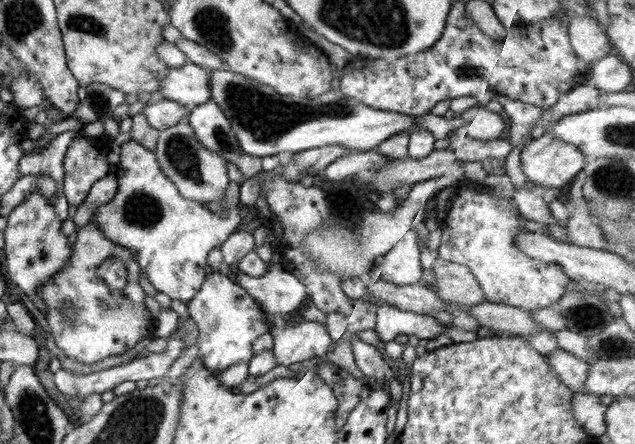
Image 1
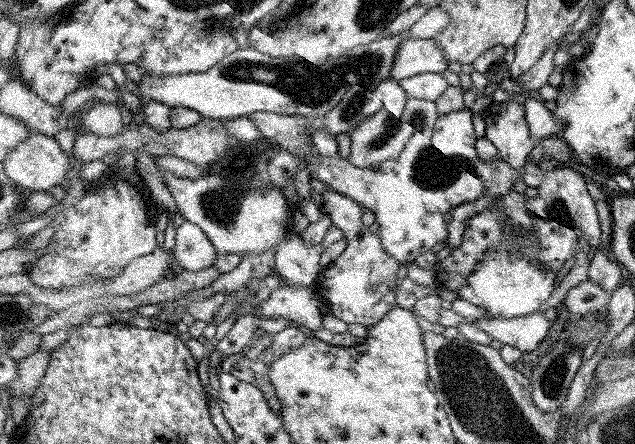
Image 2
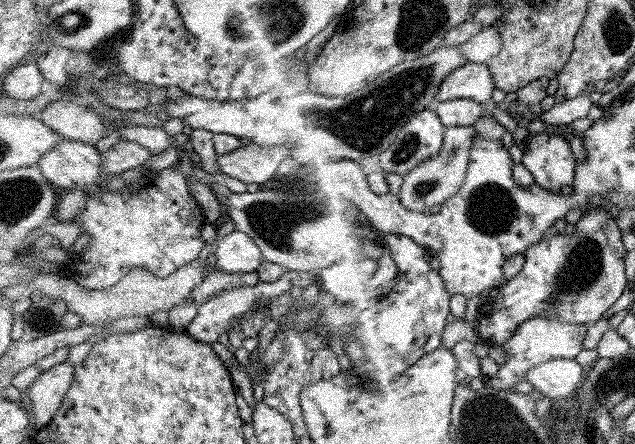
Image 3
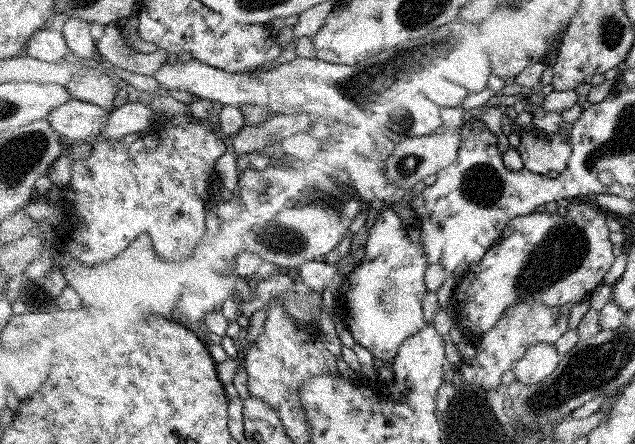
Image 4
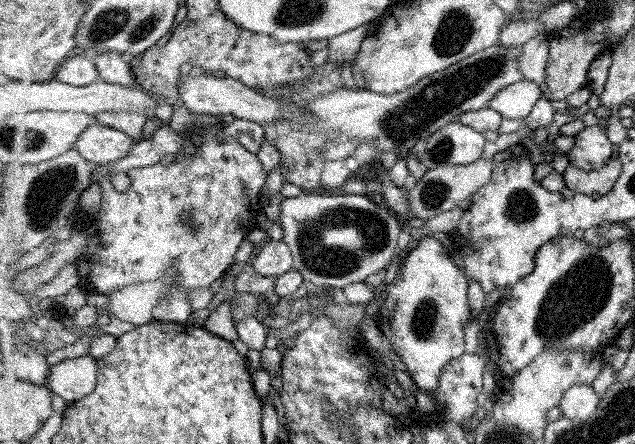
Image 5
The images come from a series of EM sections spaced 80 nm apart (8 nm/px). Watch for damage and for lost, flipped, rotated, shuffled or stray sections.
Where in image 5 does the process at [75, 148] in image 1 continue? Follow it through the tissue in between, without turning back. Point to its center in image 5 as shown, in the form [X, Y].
[586, 183]

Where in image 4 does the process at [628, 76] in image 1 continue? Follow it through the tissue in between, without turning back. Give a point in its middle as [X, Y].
[49, 46]

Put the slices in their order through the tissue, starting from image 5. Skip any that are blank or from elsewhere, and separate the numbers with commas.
5, 4, 3, 2, 1

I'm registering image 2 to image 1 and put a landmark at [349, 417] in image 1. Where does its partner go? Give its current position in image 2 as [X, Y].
[256, 391]

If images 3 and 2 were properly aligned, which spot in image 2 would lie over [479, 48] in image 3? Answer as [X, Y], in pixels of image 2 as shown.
[437, 23]

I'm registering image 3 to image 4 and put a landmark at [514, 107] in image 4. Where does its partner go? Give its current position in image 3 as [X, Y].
[522, 119]

